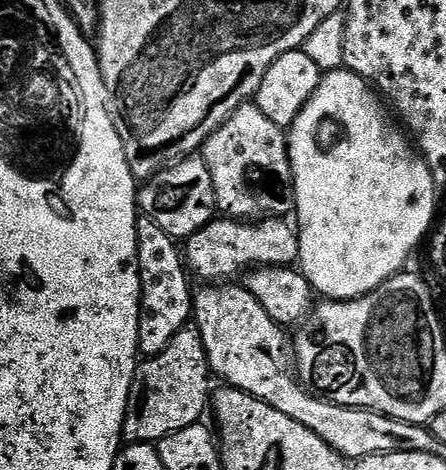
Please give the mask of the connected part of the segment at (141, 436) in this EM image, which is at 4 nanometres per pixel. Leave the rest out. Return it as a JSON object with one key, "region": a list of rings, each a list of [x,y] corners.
{"region":[[[184,329],[173,337],[173,341],[164,351],[144,358],[136,366],[135,380],[131,386],[131,396],[127,402],[127,416],[123,422],[123,437],[128,444],[158,444],[160,439],[169,433],[177,433],[177,429],[185,429],[189,425],[200,422],[204,418],[203,410],[208,410],[209,396],[212,394],[211,379],[213,372],[207,363],[207,354],[198,330]]]}

